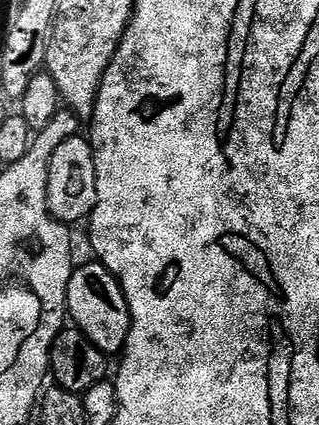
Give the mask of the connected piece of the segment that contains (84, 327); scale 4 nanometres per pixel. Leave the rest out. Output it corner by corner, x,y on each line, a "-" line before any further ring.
89,260
77,267
70,277
66,293
66,312
69,321
84,335
100,353
107,356
121,355
126,348
130,331
130,309
120,284
104,268
101,262

